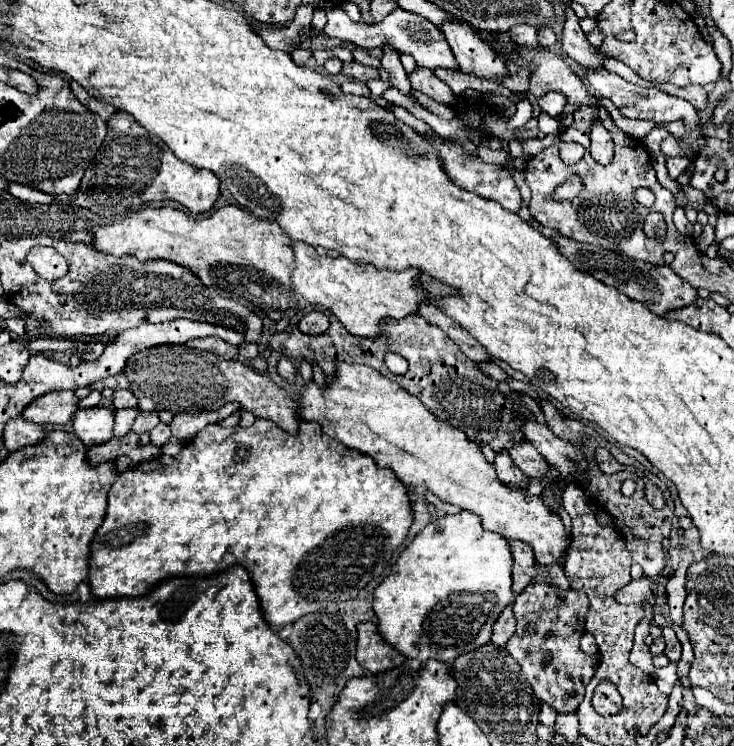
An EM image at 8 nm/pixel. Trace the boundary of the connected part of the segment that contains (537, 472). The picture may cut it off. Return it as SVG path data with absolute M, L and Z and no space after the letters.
M522 440L516 446L512 446L510 456L526 476L540 478L548 470L548 462L542 458L542 454L528 440Z

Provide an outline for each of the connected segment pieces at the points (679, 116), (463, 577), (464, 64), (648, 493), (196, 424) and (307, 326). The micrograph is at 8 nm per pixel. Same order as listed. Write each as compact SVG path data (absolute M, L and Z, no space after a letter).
M584 68L584 80L604 98L612 100L614 106L620 110L622 116L626 118L638 118L638 120L652 120L652 122L672 122L672 120L684 120L688 130L696 130L700 126L698 110L676 96L670 96L662 90L656 88L640 88L632 82L626 82L622 76L606 70L606 68Z
M474 512L446 514L432 520L422 532L416 534L412 544L400 554L392 566L390 576L374 590L374 612L378 616L378 630L386 642L398 652L418 662L440 660L452 664L460 654L486 644L492 636L492 626L506 606L516 598L512 592L512 564L508 540L482 528L482 520Z
M444 22L442 32L458 60L458 68L464 74L472 74L482 80L500 80L506 76L508 68L504 60L494 54L470 24L464 22Z
M644 480L644 482L646 482L645 497L648 498L648 502L650 502L650 504L652 504L656 510L664 508L666 500L664 500L664 494L662 494L662 490L660 490L656 484L652 484L650 480Z
M228 403L226 406L222 406L215 411L202 411L198 414L190 414L190 412L182 412L182 414L176 414L174 420L170 422L170 430L172 430L172 436L184 440L184 438L194 438L206 424L210 422L220 422L232 414L240 410L238 403Z
M308 312L298 326L304 334L322 334L328 328L328 316L322 312Z

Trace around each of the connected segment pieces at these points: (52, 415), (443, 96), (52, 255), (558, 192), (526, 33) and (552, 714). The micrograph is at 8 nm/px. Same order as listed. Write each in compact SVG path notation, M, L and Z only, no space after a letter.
M50 392L46 396L38 396L38 400L32 400L22 412L22 418L34 424L64 426L72 420L76 410L78 398L74 392Z
M416 68L414 72L408 74L408 80L412 82L414 90L418 90L418 92L430 96L430 98L434 98L440 104L452 104L454 98L456 98L452 94L452 90L440 78L436 78L434 72L430 72L428 68L424 68L424 70Z
M48 246L32 248L28 254L28 262L38 272L38 276L42 276L46 280L56 280L56 278L64 276L68 270L64 256L60 256L54 248L48 248Z
M570 176L568 180L564 180L556 190L554 190L554 200L572 200L574 196L578 196L582 192L582 180L578 180L578 176Z
M520 24L520 26L514 26L510 28L510 34L508 34L516 44L526 44L526 46L538 46L538 40L536 40L536 30L534 26L526 26L526 24Z
M542 703L540 706L539 723L544 726L554 726L554 718L556 718L556 710L550 708L548 704Z

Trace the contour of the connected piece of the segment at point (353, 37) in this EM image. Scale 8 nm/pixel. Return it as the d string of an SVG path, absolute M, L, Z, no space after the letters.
M332 8L326 14L328 14L328 22L326 22L328 36L336 36L340 40L348 40L354 42L356 46L366 48L366 24L352 22L342 8Z

